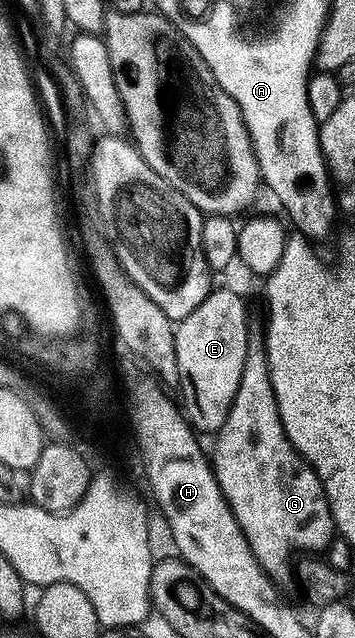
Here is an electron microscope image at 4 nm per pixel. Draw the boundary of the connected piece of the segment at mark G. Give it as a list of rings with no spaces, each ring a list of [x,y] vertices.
[[[262,332],[247,334],[247,354],[244,370],[241,371],[240,386],[236,397],[229,407],[228,417],[220,427],[215,440],[213,468],[215,478],[223,492],[223,498],[229,503],[249,547],[255,553],[260,565],[270,567],[279,565],[295,549],[323,549],[333,537],[331,508],[323,490],[323,484],[314,469],[304,461],[303,456],[291,446],[291,441],[283,429],[279,408],[275,403],[271,376],[267,371],[267,353],[265,337]]]

